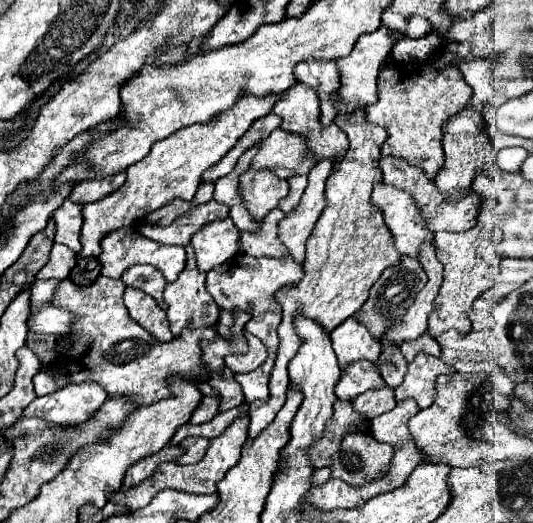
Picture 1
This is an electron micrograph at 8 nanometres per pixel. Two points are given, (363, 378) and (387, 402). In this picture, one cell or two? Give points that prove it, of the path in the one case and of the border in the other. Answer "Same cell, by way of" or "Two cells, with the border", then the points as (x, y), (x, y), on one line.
Two cells, with the border (352, 402), (357, 396), (371, 390), (380, 390), (385, 388), (386, 385)

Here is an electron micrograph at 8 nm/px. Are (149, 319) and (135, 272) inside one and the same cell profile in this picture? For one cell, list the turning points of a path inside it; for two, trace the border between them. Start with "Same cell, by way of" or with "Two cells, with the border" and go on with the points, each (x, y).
Two cells, with the border (126, 287), (140, 290), (141, 292), (144, 292), (145, 294), (152, 296), (152, 299), (155, 299), (156, 303), (164, 311), (166, 311)

